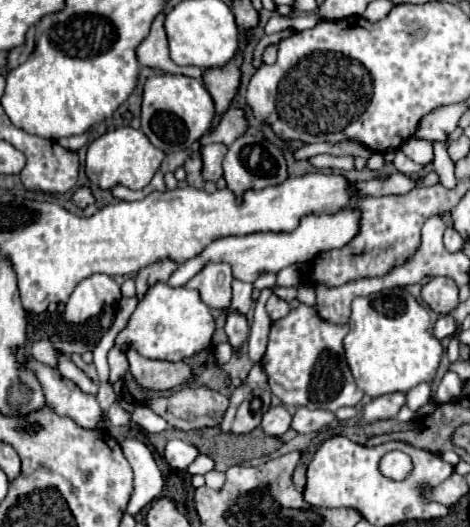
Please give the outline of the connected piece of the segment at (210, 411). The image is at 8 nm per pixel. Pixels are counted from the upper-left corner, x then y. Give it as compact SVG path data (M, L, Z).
M187 387L175 391L169 397L153 397L147 401L149 409L161 415L171 427L183 431L217 425L217 419L223 417L227 405L227 397L207 387Z

